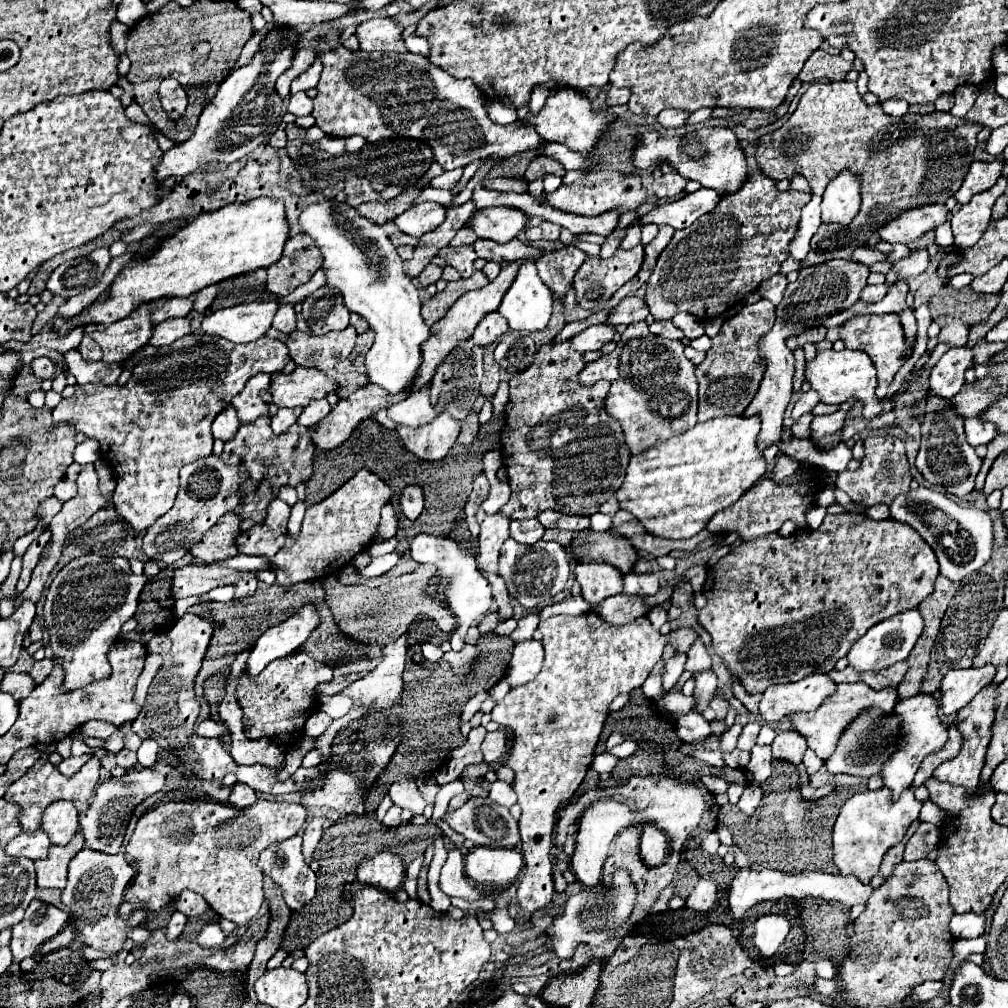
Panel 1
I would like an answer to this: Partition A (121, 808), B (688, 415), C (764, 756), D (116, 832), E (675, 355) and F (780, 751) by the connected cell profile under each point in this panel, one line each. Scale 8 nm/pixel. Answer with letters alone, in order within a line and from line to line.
A D
B E
C
F

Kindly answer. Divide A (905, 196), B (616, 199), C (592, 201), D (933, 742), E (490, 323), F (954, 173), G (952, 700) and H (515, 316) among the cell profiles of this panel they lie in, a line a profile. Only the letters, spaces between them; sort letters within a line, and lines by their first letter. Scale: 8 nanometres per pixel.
A F
B C
D
E
G
H

